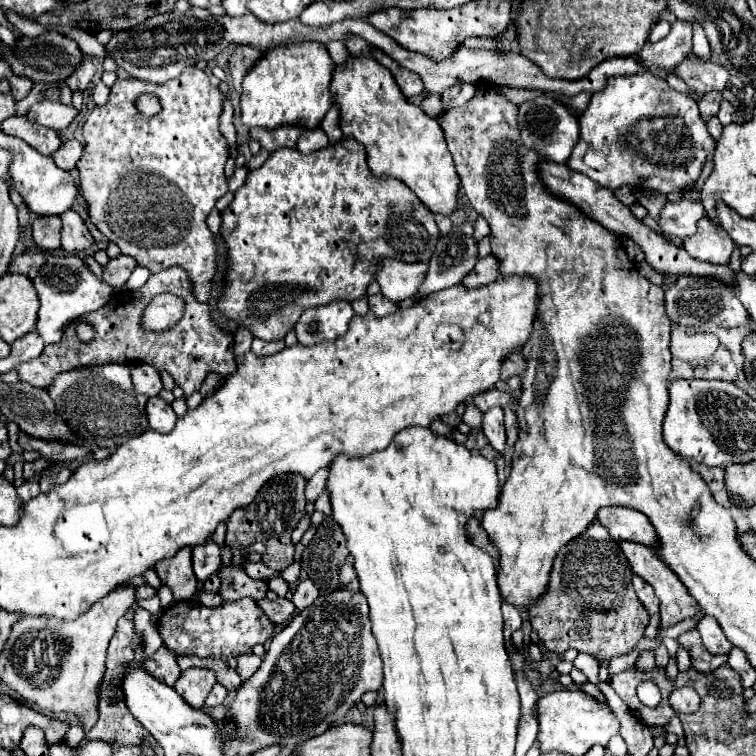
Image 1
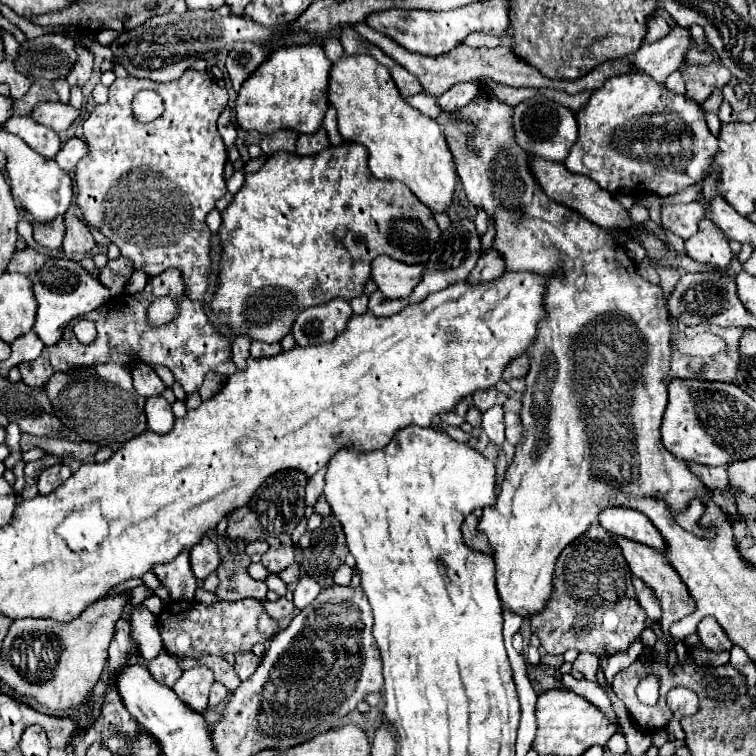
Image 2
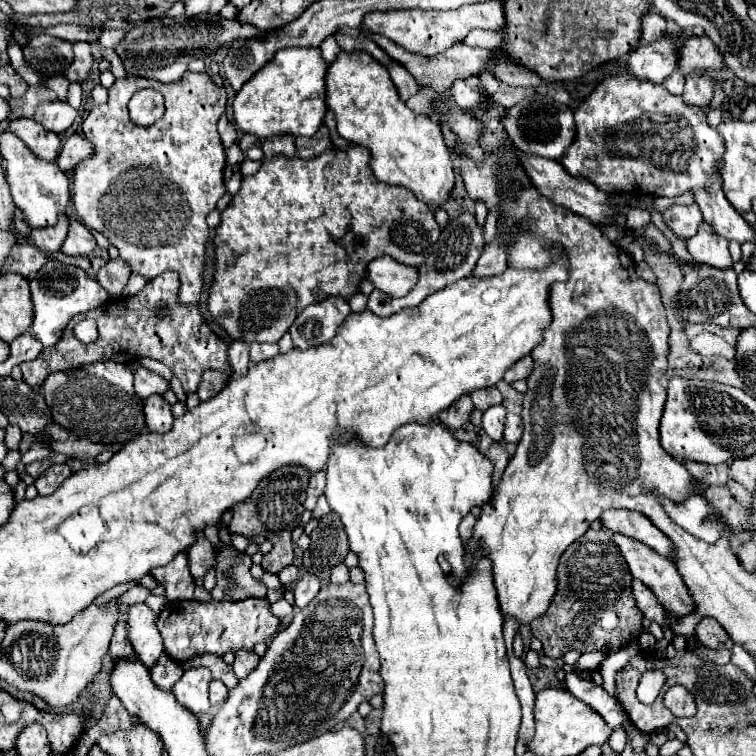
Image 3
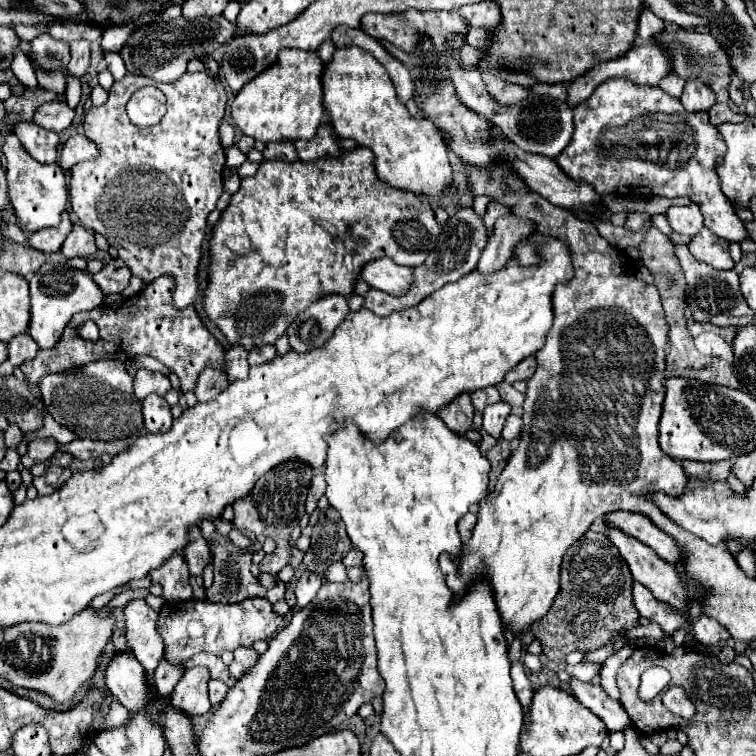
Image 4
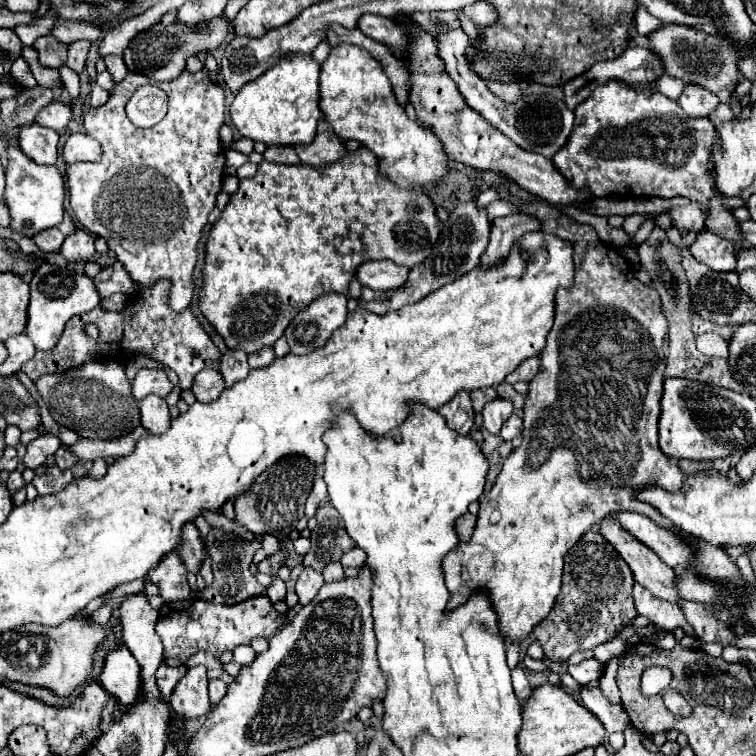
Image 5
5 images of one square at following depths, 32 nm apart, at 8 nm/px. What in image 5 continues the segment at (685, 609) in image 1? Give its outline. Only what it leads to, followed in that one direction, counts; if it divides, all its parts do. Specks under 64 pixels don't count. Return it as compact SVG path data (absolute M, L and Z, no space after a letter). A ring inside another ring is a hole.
M604 518L600 522L600 534L618 550L624 562L630 566L634 580L648 588L654 596L676 602L678 596L672 592L674 570L668 568L648 546L644 546L630 532L620 528L618 518Z

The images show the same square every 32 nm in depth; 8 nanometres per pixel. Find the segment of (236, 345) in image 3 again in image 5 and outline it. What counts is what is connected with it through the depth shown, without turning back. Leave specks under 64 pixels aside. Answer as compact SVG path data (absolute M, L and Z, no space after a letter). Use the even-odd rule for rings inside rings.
M228 352L220 358L220 376L224 378L226 388L230 388L232 384L236 384L238 380L244 380L248 376L248 362L246 362L246 354L244 352Z

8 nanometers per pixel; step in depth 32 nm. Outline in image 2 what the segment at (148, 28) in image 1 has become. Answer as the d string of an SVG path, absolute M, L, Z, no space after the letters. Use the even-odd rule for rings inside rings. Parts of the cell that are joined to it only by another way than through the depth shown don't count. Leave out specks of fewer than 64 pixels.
M186 12L182 16L164 14L124 32L120 40L112 44L112 50L130 76L172 82L180 78L196 58L212 58L236 40L268 40L272 32L280 32L280 28L260 28L258 24L252 24L252 20L244 20L244 16L222 18L216 12Z

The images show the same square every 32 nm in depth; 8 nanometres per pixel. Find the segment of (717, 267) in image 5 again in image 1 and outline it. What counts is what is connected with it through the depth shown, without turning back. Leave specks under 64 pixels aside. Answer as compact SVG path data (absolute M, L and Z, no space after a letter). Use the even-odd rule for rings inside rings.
M704 216L698 224L698 232L684 240L684 250L700 262L726 266L734 252L734 242L722 228Z

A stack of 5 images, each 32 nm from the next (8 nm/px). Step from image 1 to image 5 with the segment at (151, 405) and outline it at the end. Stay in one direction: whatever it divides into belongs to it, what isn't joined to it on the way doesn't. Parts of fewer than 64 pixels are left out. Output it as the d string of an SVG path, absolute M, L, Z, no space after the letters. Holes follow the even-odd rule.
M154 394L146 396L140 402L140 420L150 434L164 434L170 428L170 412L166 400Z

